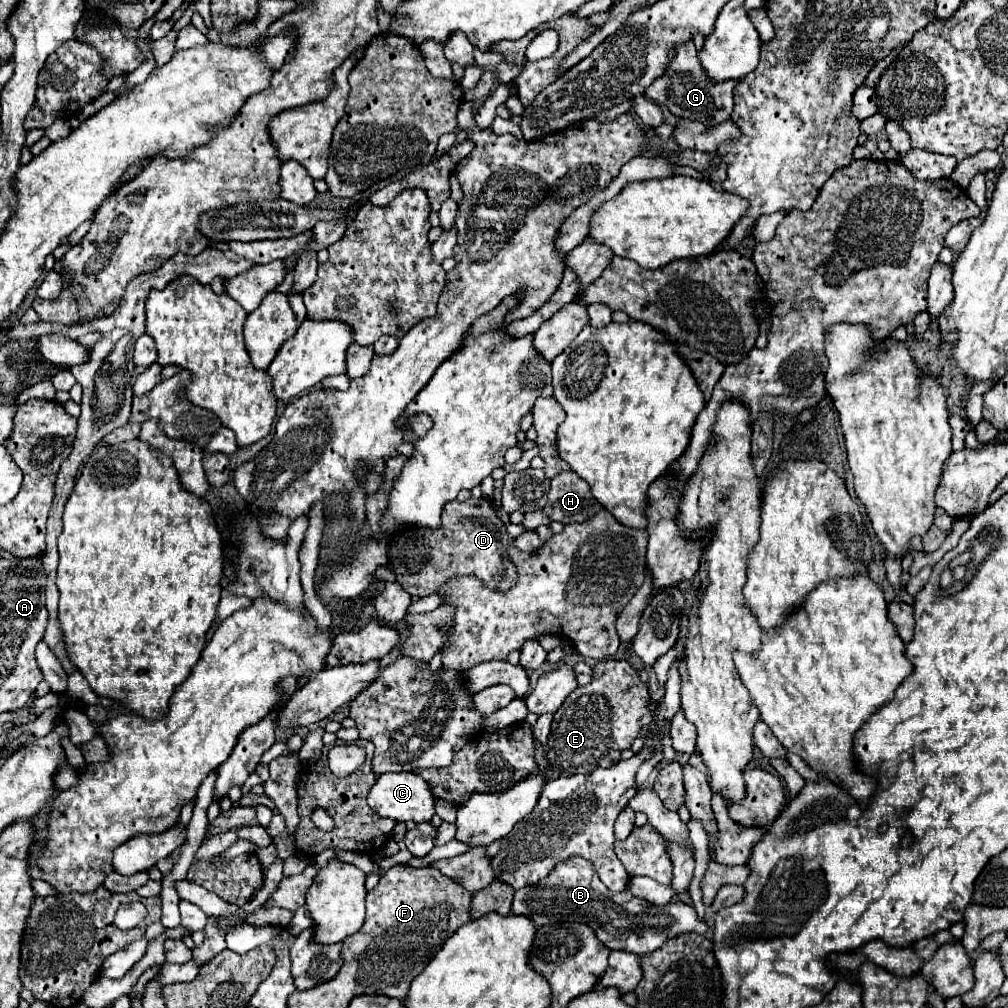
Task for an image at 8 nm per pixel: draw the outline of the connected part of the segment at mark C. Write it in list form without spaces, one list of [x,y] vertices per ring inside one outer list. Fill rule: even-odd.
[[[411,771],[379,775],[377,783],[369,791],[367,803],[375,813],[389,817],[389,819],[395,819],[395,821],[421,823],[421,821],[429,821],[435,815],[435,795],[433,795],[429,783]]]

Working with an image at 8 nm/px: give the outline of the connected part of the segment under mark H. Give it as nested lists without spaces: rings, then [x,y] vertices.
[[[563,471],[551,479],[549,501],[543,507],[551,521],[583,523],[601,509],[603,505],[595,501],[589,485],[575,471]]]

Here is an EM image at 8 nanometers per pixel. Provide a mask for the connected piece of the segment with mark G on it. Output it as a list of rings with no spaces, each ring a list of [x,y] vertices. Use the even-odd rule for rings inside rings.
[[[689,41],[689,45],[681,45],[681,49],[677,51],[677,57],[671,61],[665,75],[661,75],[645,91],[645,97],[655,101],[661,107],[667,107],[677,117],[683,117],[689,121],[701,121],[705,125],[717,125],[717,121],[727,121],[731,115],[733,89],[737,87],[737,83],[739,83],[739,79],[715,83],[701,67],[699,57],[697,57],[697,49],[695,49],[693,41]]]

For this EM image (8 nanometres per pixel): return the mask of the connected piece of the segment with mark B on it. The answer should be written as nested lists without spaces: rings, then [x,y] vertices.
[[[571,857],[569,861],[557,865],[555,873],[545,881],[517,889],[511,911],[529,917],[539,927],[557,921],[585,923],[595,929],[597,937],[609,945],[609,949],[625,949],[635,955],[649,955],[673,937],[685,933],[707,935],[711,929],[707,921],[701,919],[687,903],[671,901],[667,905],[655,905],[631,895],[629,889],[621,893],[609,893],[609,889],[597,877],[593,865],[581,857]]]

